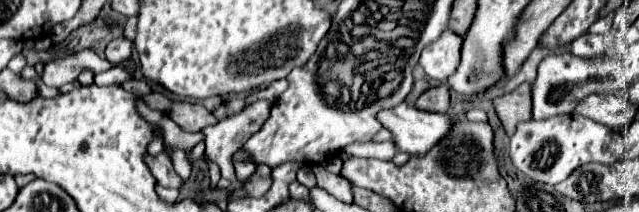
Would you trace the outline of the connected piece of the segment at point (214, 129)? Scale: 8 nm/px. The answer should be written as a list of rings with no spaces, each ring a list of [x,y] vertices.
[[[257,101],[253,103],[253,107],[219,121],[217,125],[205,127],[205,155],[219,165],[221,169],[221,177],[229,179],[231,183],[235,183],[237,187],[243,185],[243,181],[239,181],[235,177],[235,169],[231,163],[231,155],[235,151],[241,149],[241,145],[245,145],[247,137],[255,135],[255,131],[259,131],[265,123],[265,119],[269,117],[269,109],[271,103],[269,101]]]

